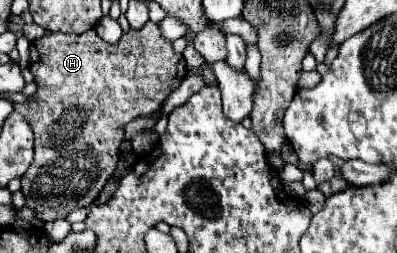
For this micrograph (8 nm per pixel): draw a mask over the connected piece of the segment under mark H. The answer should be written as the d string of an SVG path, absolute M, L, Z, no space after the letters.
M144 24L140 30L128 30L120 42L104 42L96 30L84 34L48 32L46 36L30 44L30 70L36 76L38 90L28 104L16 104L16 110L24 116L34 132L34 162L26 170L22 180L22 194L26 206L42 222L54 222L66 218L74 208L84 208L96 200L114 174L120 144L124 140L124 126L136 116L158 110L164 98L178 88L186 76L186 62L180 54L174 54L172 42L160 36L158 24Z

